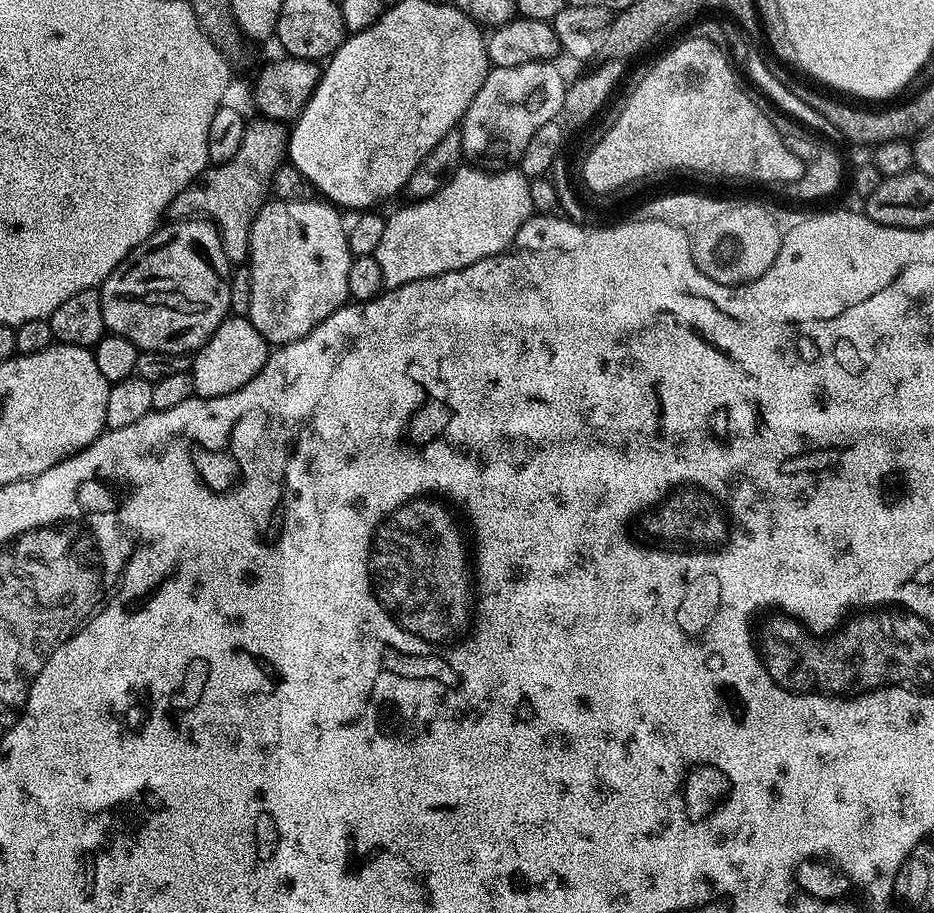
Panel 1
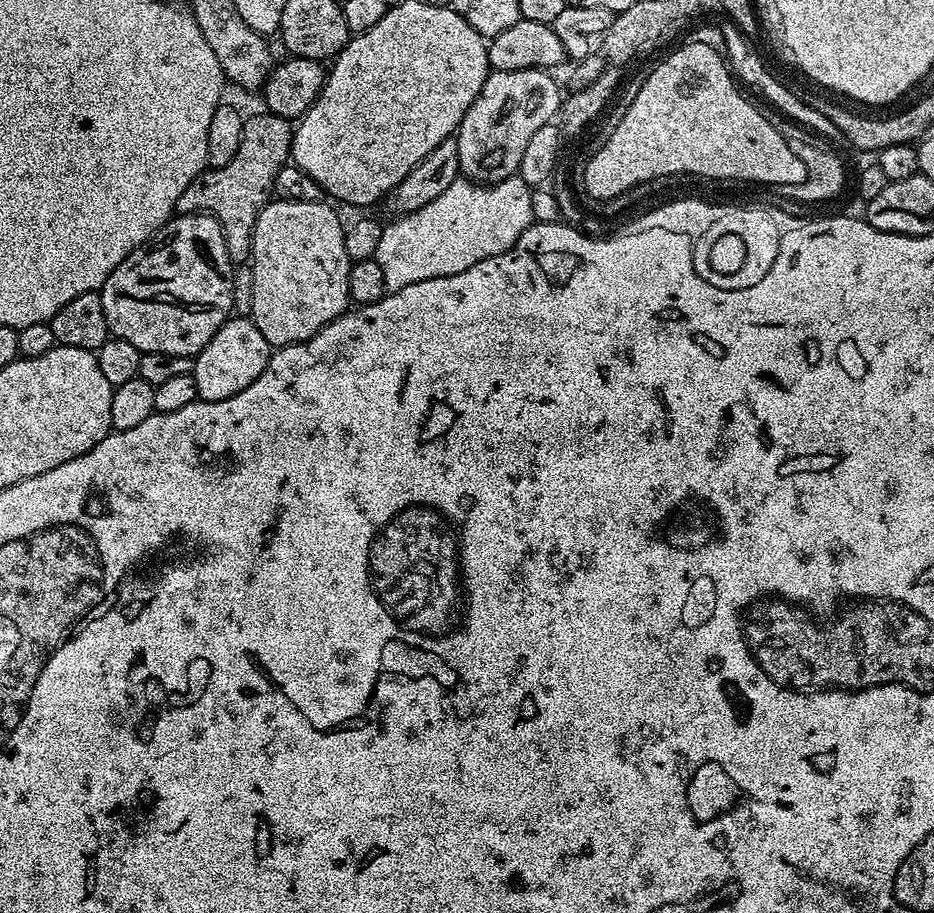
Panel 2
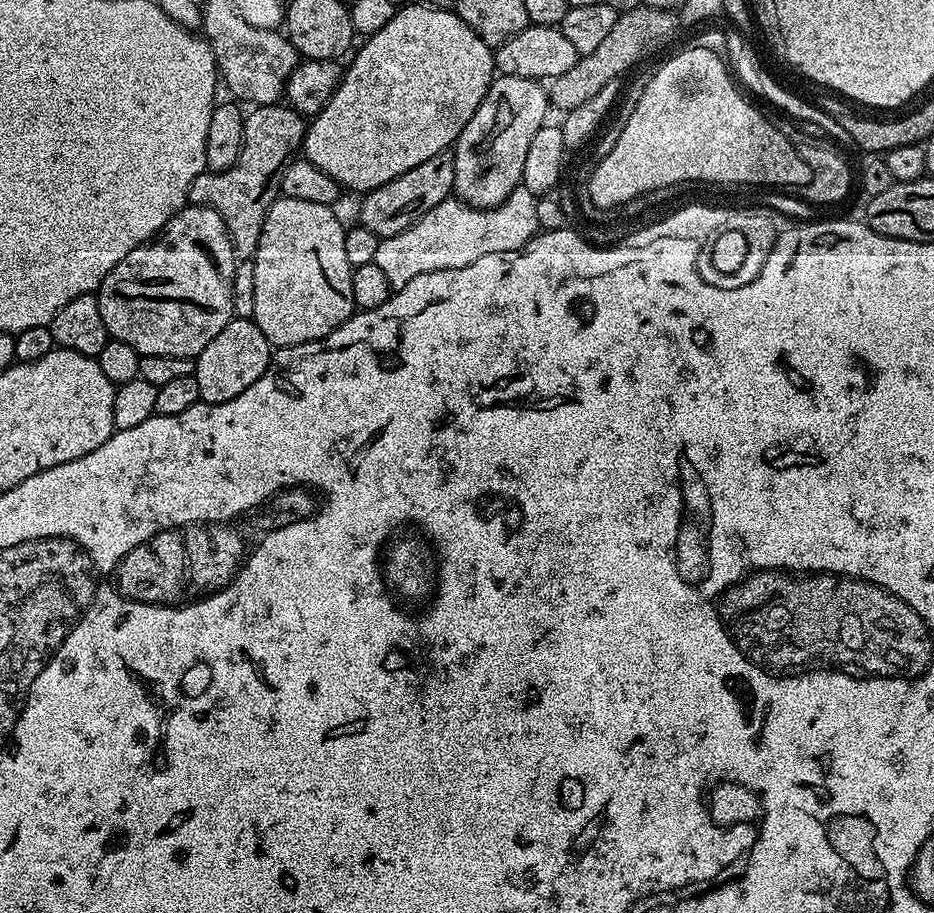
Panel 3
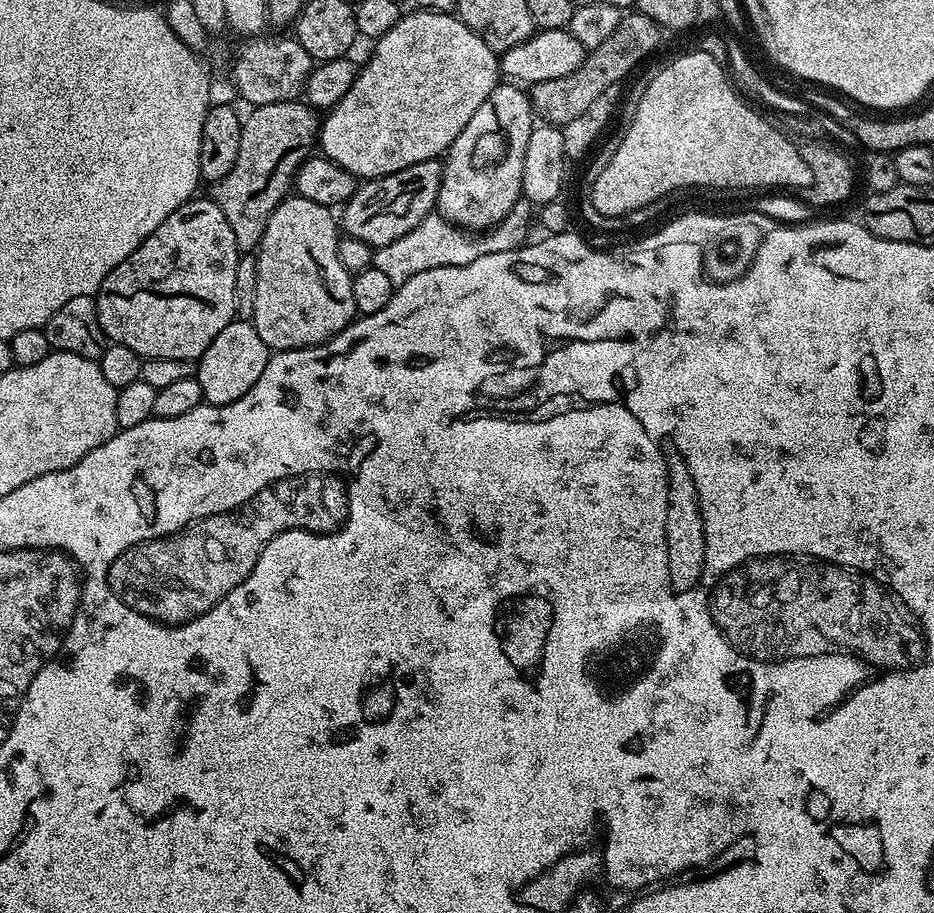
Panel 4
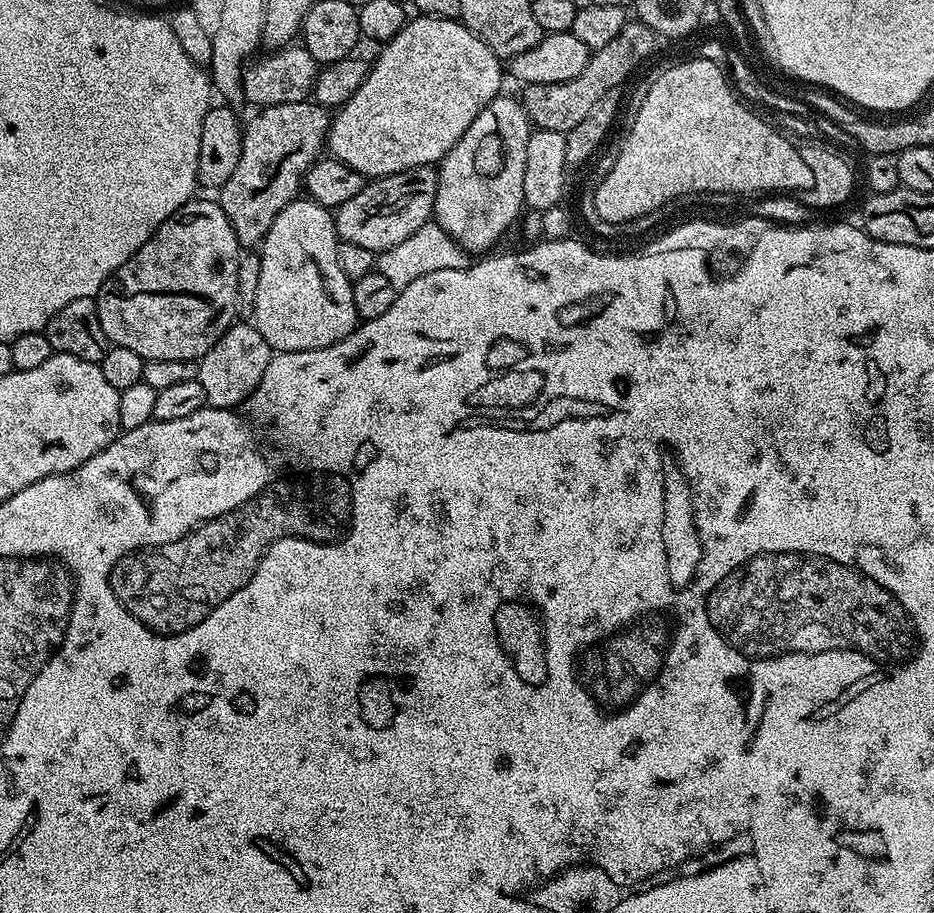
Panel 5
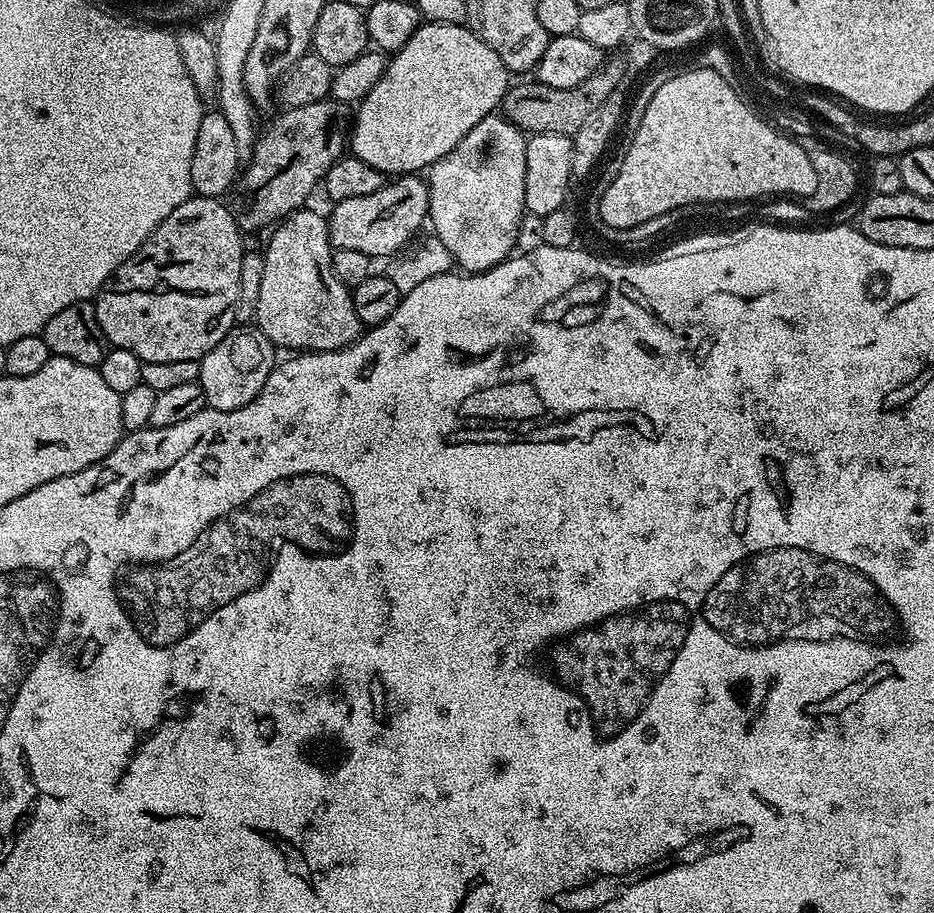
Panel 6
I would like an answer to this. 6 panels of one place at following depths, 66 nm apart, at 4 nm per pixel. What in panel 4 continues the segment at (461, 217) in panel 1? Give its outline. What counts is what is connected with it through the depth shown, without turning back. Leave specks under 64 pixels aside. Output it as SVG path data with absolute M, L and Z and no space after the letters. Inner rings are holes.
M523 198L500 224L477 232L452 223L443 214L433 214L422 218L422 222L418 222L418 226L410 230L410 234L402 234L398 242L390 242L390 246L375 249L374 266L382 270L386 278L390 278L393 286L399 286L414 278L414 274L422 274L422 270L434 270L442 266L466 266L466 262L474 262L474 258L482 254L498 254L523 248L529 239L528 231L532 224L534 228L534 206Z

